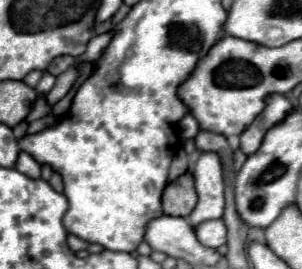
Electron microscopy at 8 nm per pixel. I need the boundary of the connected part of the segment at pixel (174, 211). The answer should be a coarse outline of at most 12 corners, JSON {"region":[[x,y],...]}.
{"region":[[190,173],[162,195],[164,215],[186,217],[196,207]]}

